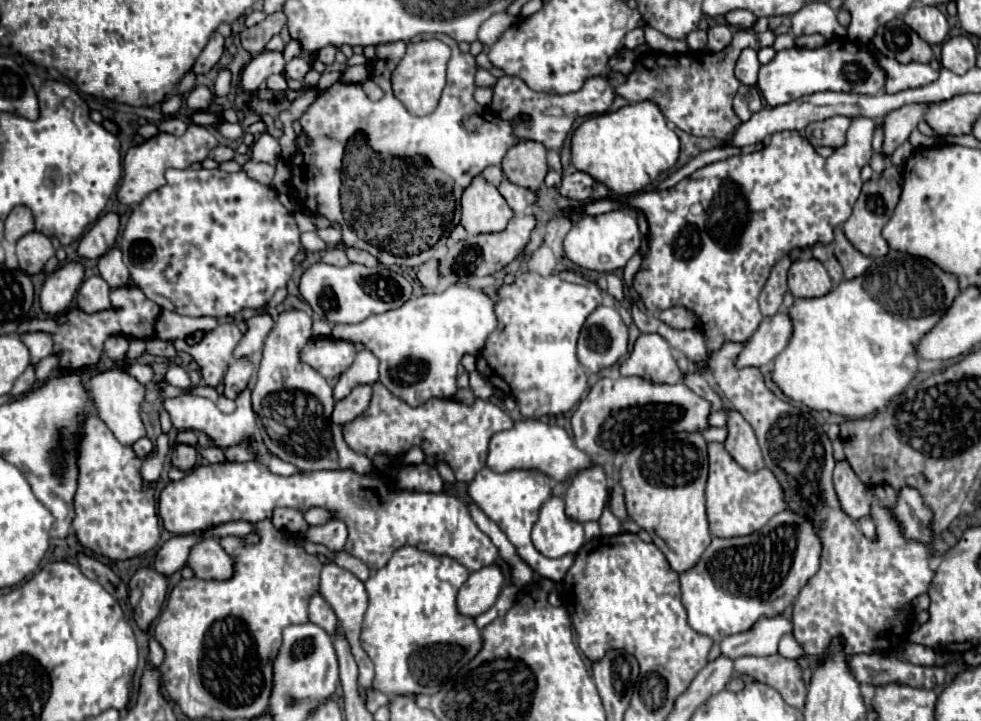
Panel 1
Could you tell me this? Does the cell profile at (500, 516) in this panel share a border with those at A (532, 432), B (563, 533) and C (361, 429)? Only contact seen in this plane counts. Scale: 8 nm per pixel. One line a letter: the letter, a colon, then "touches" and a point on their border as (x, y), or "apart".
A: touches (521, 469)
B: touches (532, 541)
C: touches (476, 473)

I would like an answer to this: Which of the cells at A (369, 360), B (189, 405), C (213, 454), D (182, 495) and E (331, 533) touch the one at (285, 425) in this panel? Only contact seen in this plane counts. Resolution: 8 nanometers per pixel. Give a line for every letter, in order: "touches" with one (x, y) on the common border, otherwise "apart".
A: touches (332, 393)
B: touches (253, 413)
C: apart
D: touches (337, 470)
E: apart

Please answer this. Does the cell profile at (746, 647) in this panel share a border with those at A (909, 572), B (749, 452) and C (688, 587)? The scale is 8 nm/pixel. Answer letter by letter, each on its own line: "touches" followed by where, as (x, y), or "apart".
A: touches (791, 621)
B: apart
C: touches (753, 624)

